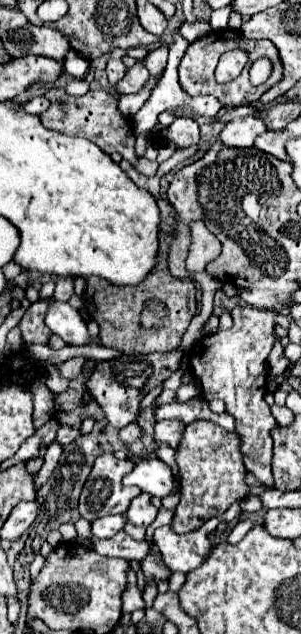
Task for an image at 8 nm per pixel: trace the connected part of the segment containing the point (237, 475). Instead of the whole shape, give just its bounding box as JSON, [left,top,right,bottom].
[171,420,249,534]

